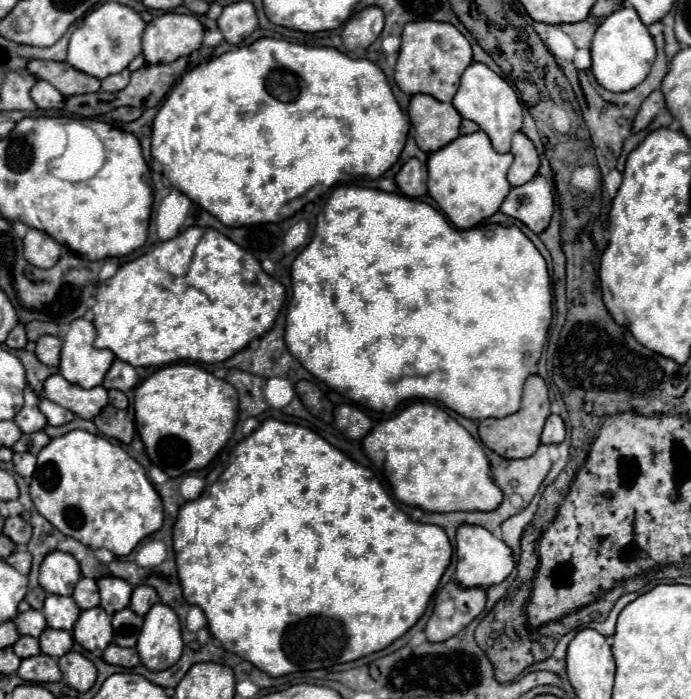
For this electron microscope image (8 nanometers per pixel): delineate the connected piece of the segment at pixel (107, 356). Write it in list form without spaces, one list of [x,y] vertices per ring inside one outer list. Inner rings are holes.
[[[76,319],[68,325],[68,333],[62,343],[60,375],[74,385],[92,389],[102,385],[108,367],[116,355],[108,349],[94,347],[96,329],[88,319]]]

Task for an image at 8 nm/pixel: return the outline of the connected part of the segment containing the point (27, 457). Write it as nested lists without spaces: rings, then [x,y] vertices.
[[[14,453],[14,469],[22,477],[30,477],[36,469],[36,455],[32,453]]]

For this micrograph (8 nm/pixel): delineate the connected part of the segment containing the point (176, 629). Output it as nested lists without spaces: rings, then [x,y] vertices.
[[[156,603],[144,617],[144,633],[140,633],[136,651],[140,661],[150,671],[164,671],[172,667],[182,655],[182,631],[178,615],[172,607]]]

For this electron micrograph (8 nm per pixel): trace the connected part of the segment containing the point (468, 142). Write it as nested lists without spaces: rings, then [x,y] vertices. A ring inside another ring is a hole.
[[[484,131],[460,135],[452,143],[444,145],[440,151],[430,153],[428,193],[458,229],[470,229],[480,221],[492,217],[500,209],[504,197],[510,191],[506,173],[510,169],[512,159],[514,157],[510,153],[496,153]]]

